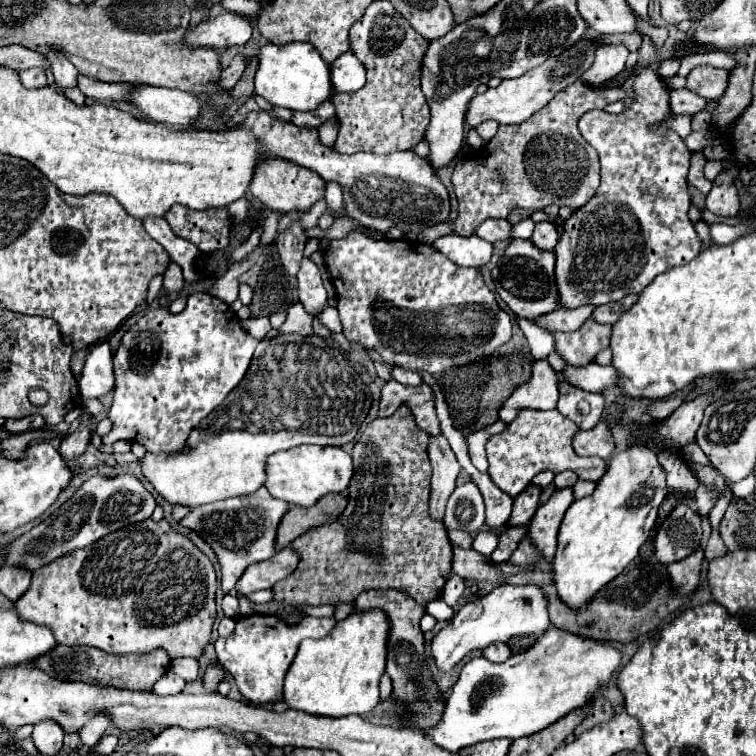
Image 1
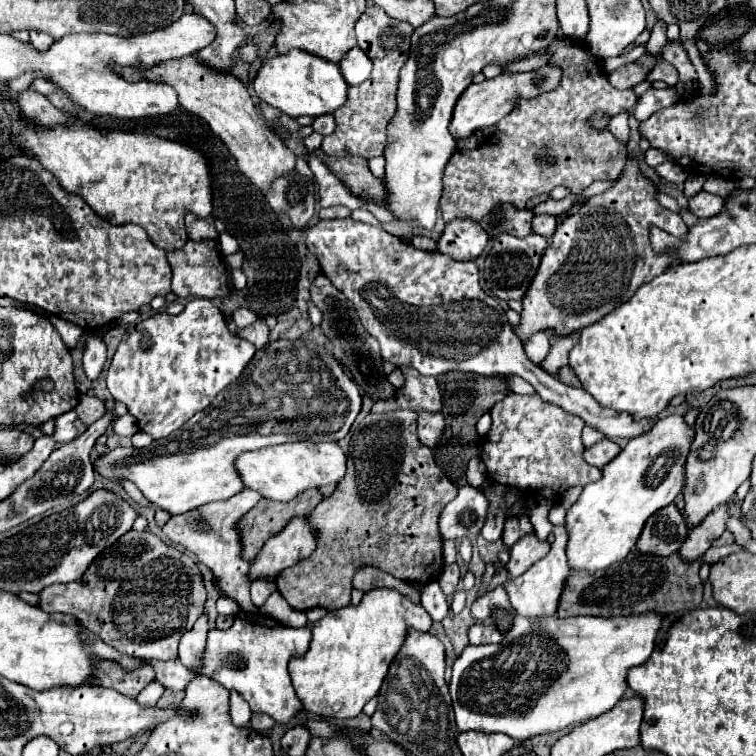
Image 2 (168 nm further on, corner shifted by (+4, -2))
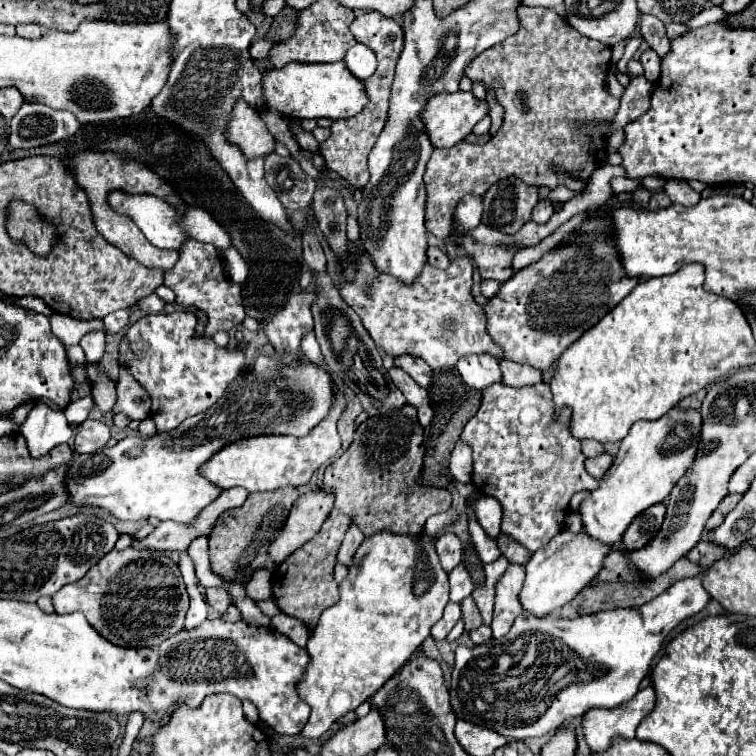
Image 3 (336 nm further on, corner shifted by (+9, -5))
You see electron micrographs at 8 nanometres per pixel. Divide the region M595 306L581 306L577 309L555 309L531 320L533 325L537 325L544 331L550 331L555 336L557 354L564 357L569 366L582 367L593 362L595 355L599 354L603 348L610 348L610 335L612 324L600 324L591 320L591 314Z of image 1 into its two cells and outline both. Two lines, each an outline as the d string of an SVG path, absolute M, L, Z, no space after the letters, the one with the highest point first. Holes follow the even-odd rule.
M581 306L577 309L555 309L531 320L533 325L550 332L571 333L580 329L591 318L595 306Z
M591 318L579 330L564 333L552 332L555 336L557 354L564 357L569 366L582 367L593 362L603 348L610 348L612 324L600 324Z

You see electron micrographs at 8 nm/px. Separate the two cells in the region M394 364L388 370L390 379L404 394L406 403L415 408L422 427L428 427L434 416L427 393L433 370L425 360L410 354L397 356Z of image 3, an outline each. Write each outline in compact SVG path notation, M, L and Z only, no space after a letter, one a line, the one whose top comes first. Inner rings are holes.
M403 354L394 358L394 364L404 369L422 388L428 389L433 370L425 360L419 356Z
M397 365L392 366L388 372L392 382L404 394L406 403L417 411L417 417L422 427L428 427L433 419L434 412L427 389L418 385L410 375L407 375L404 369Z

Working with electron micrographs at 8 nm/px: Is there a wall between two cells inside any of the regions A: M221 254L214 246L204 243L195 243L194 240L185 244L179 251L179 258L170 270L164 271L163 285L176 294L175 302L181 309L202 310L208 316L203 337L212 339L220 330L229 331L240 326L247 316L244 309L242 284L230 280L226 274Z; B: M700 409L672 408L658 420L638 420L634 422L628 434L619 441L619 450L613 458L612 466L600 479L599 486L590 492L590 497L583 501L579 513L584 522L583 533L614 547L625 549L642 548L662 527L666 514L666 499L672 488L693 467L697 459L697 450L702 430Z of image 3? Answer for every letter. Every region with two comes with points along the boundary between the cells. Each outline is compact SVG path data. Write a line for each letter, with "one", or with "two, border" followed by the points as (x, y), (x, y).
A: one
B: two, border (665, 502), (649, 505), (633, 518), (621, 535), (622, 546)

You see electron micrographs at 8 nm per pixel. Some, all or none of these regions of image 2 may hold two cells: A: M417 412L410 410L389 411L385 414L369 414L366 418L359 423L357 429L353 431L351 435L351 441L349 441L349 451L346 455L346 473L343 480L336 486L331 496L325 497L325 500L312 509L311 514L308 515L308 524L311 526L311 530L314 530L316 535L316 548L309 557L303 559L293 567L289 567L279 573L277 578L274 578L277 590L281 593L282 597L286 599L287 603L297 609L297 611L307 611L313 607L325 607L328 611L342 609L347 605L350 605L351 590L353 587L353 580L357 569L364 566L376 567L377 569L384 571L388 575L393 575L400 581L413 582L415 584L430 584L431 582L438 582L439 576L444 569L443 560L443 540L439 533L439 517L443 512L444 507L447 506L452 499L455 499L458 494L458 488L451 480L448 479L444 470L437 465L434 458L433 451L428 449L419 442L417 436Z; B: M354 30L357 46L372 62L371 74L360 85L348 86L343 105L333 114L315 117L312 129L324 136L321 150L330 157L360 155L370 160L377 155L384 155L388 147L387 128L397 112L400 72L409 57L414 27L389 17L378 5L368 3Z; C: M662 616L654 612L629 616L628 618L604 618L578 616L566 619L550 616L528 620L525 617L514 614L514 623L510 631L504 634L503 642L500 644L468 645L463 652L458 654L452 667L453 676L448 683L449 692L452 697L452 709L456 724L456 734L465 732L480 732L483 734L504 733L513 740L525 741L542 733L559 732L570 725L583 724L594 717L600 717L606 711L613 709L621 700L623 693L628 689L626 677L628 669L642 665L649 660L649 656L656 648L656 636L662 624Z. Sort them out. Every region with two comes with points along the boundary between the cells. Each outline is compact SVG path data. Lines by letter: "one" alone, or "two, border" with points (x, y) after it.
A: one
B: two, border (333, 114), (335, 128), (324, 137)
C: one

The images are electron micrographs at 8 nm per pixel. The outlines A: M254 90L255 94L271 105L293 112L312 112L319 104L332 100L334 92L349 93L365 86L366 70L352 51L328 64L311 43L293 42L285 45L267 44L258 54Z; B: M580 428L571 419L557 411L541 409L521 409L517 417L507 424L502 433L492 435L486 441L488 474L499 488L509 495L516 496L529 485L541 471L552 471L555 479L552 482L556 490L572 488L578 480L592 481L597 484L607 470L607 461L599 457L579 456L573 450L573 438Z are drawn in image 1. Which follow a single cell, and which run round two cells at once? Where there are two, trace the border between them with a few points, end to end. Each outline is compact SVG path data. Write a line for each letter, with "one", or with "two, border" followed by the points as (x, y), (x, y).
A: two, border (330, 64), (331, 86), (334, 91)
B: two, border (555, 475), (562, 470), (570, 469), (578, 479)

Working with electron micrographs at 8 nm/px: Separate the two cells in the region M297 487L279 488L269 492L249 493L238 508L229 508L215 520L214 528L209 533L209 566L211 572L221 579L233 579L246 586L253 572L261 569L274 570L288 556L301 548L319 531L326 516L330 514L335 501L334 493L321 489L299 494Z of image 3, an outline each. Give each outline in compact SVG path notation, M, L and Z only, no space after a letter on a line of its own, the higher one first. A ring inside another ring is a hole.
M297 487L279 488L269 492L249 493L238 508L229 508L215 520L209 533L209 566L221 579L233 579L246 586L253 572L261 569L274 570L268 557L268 549L285 526L289 512L299 496Z
M321 489L299 494L292 506L285 526L268 549L274 565L280 565L319 531L335 501L334 493Z

